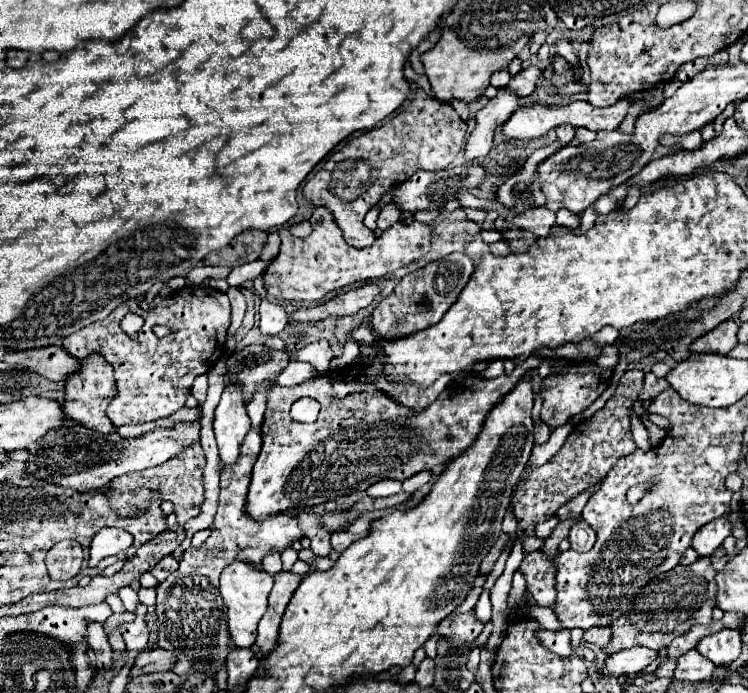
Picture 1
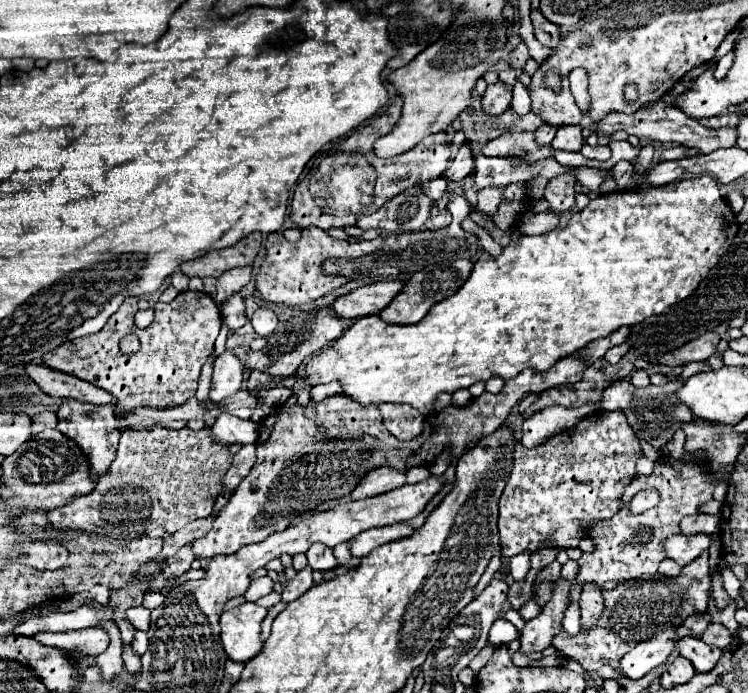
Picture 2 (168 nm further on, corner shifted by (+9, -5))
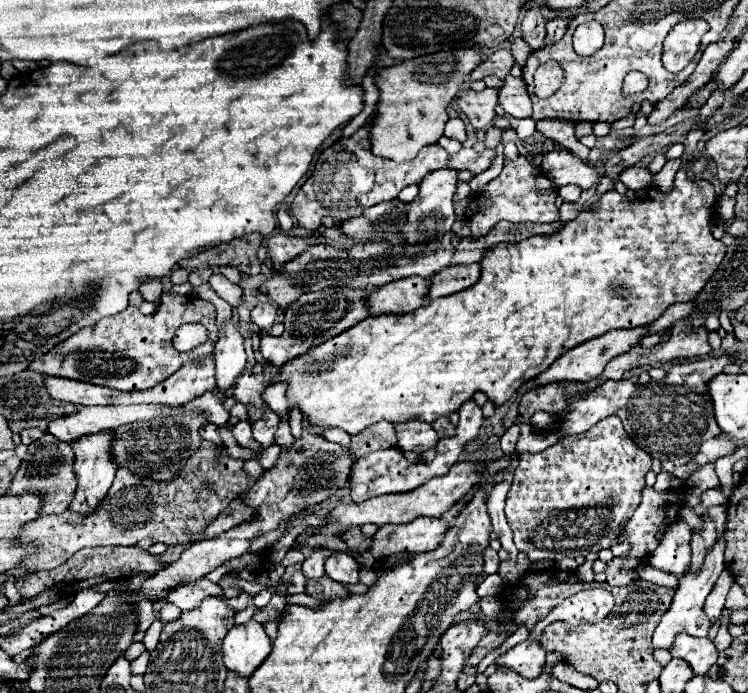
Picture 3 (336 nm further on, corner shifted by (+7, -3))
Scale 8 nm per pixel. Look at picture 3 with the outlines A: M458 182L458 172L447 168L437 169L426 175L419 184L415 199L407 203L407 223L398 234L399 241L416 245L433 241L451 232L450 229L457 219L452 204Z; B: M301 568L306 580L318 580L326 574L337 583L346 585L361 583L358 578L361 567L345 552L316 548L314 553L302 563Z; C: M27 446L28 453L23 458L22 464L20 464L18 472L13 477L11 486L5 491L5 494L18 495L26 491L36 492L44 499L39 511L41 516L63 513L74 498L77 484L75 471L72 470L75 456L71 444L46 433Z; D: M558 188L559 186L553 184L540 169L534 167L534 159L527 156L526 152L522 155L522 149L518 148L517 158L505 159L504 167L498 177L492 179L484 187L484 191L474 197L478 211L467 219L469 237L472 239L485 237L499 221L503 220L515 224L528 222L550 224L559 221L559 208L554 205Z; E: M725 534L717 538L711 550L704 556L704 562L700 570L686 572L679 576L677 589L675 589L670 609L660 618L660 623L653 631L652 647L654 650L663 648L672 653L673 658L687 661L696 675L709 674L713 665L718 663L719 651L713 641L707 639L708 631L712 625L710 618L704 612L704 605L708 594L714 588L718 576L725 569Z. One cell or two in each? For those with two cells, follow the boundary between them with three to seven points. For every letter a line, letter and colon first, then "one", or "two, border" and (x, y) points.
A: one
B: two, border (337, 552), (334, 552), (325, 561), (325, 573)
C: one
D: one
E: two, border (705, 638), (680, 632), (673, 639), (669, 649)

